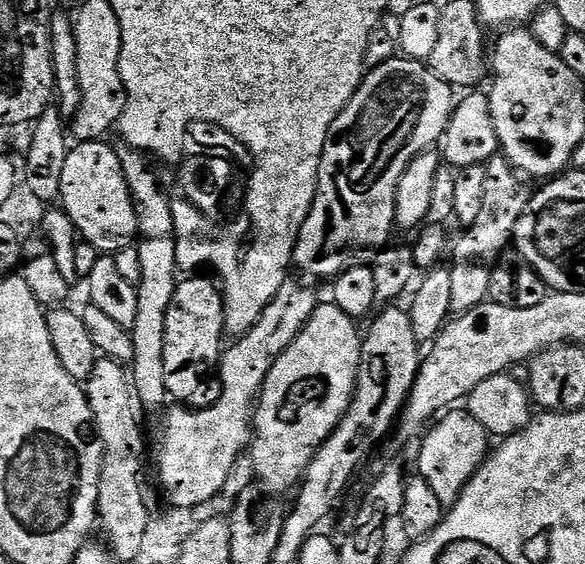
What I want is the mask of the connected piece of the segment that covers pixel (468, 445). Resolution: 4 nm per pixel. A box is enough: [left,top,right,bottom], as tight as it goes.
[415,407,491,507]

